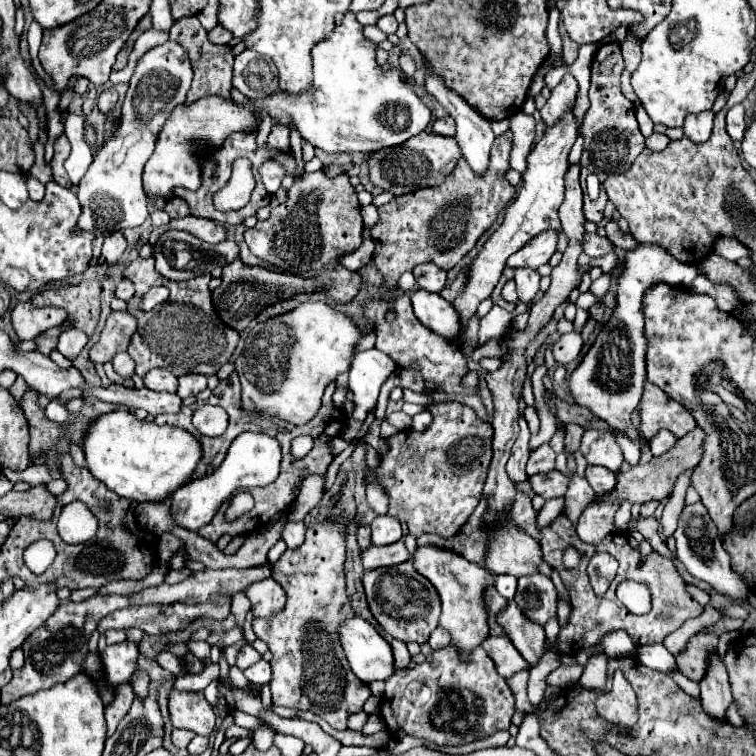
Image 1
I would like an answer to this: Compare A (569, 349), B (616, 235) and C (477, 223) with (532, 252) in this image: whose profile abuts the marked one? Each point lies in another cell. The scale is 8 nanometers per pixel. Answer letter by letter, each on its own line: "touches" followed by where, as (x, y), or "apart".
A: apart
B: apart
C: apart

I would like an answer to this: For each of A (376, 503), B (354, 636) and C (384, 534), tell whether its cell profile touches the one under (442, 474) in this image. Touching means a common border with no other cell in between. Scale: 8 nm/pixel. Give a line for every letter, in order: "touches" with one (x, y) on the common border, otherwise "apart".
A: touches (383, 490)
B: apart
C: touches (394, 518)

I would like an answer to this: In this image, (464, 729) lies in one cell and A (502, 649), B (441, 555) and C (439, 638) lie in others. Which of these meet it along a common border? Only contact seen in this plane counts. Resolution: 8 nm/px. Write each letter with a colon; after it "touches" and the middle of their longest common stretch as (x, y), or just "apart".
A: touches (493, 662)
B: touches (459, 655)
C: touches (442, 648)

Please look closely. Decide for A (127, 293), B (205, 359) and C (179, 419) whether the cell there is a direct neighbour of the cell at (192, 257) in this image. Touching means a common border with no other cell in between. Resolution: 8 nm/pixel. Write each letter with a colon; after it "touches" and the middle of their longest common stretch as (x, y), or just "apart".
A: apart
B: touches (170, 278)
C: apart

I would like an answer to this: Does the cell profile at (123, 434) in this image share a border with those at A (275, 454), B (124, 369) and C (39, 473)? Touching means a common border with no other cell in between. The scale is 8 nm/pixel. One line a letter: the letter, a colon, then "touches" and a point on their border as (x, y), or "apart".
A: touches (179, 488)
B: apart
C: apart

